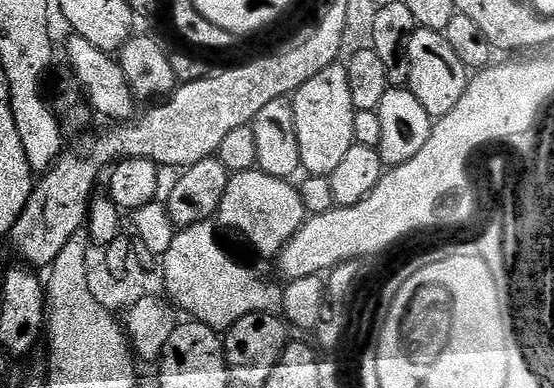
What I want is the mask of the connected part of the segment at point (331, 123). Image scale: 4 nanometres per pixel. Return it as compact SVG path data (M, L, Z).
M332 63L323 73L315 73L307 85L291 96L295 113L295 137L299 137L299 157L302 168L310 175L329 176L343 162L347 149L354 145L355 113L351 101L351 85L347 85L345 63Z

